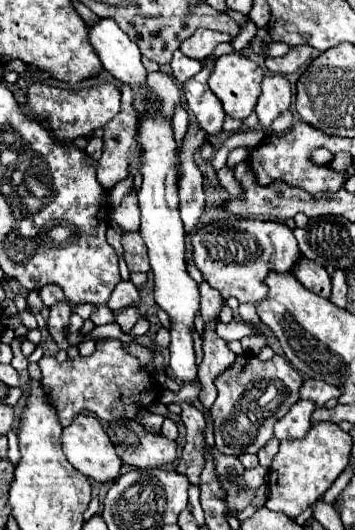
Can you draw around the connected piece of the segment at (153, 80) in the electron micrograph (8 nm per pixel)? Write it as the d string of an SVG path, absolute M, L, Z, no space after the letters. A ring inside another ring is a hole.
M150 72L148 84L152 86L152 90L156 90L156 94L160 94L160 98L164 98L164 110L168 110L168 118L172 118L174 106L180 104L180 90L174 78L164 72Z

